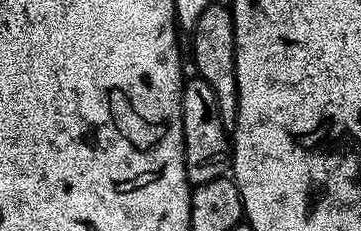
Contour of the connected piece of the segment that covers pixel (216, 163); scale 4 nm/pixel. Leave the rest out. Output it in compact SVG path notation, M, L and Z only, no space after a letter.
M201 77L187 78L182 89L182 132L184 133L184 161L186 162L186 178L191 184L207 183L213 179L221 179L232 167L232 135L220 117L220 105L216 105L216 93L212 93L212 85Z

